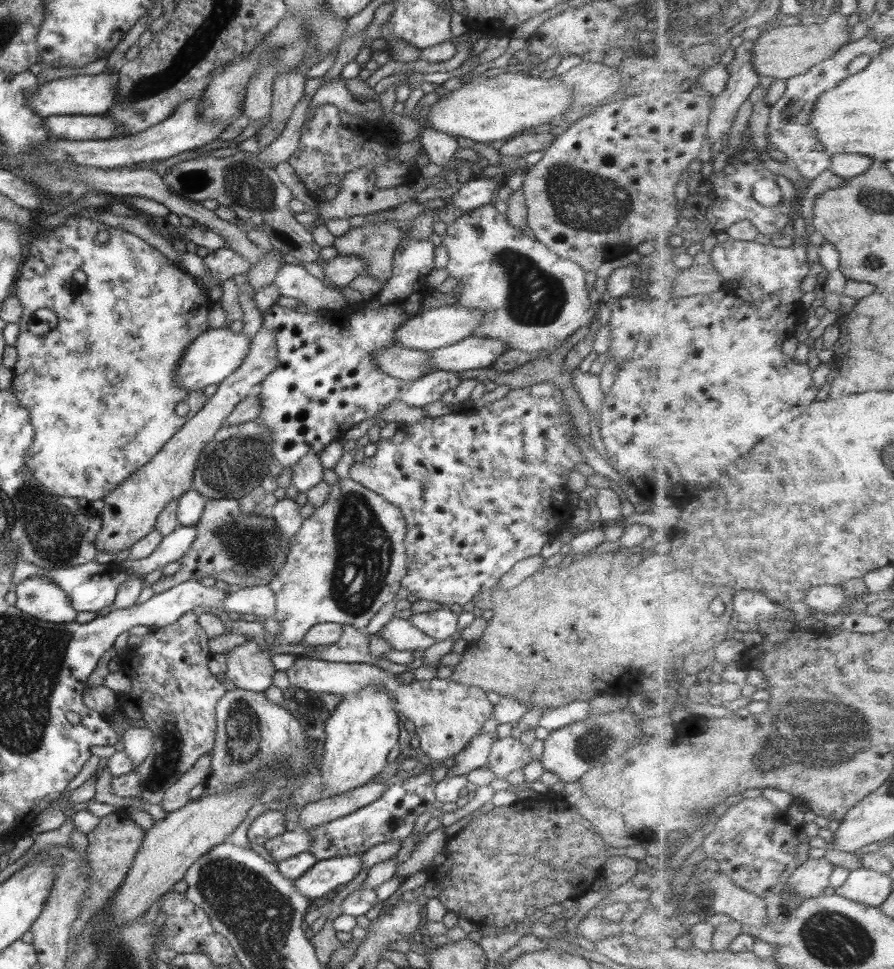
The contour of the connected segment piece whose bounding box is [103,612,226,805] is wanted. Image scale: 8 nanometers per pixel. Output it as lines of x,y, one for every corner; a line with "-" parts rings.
189,612
182,614
173,624
169,626
162,626
161,628
149,627
149,632
143,635
137,643
132,648
127,649
122,655
119,665
120,669
123,670
126,676
130,681
130,689
121,694
117,694
116,706
112,706
112,710
105,712
103,716
109,721
112,722
112,719
116,716
121,716
129,727
133,728
148,728
152,732
153,739
153,748
152,751
148,754
145,760
142,760
137,766
133,767
131,772
127,774
122,774
118,777
113,777
111,779
111,788
113,789
113,794
121,798
141,798
143,801
146,801
149,804
160,804
162,802
162,797
164,792
167,791
167,788
171,787
174,782
179,780
180,776
183,776
187,770
191,768
191,765
203,754
210,753
214,747
214,738
216,733
216,716
215,716
215,707
219,698
221,698
226,691
225,688
221,685
221,682
215,679
215,676
209,673
207,669
207,661
212,656
209,653
207,647
207,640
205,631
197,624
196,621
196,612

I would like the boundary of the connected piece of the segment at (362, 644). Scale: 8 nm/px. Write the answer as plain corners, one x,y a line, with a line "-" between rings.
341,625
341,628
342,631
337,642
322,646
319,650
309,650
309,653
300,656
315,657
325,660
325,662
374,664
393,675
407,670
406,665
391,663
385,658
373,659
367,649
369,638
365,631
353,629
351,625

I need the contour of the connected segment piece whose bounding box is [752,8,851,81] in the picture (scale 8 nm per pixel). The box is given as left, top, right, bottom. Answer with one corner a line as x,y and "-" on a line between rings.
833,8
826,21
821,24
813,21
810,25
804,25
799,22
796,25
765,29
753,44
755,48
752,63
760,75
787,81
805,74
812,66
833,58
840,48
850,43
849,36
851,27
847,17

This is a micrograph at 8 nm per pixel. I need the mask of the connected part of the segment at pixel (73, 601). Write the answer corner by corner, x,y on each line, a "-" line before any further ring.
90,560
77,566
58,568
57,570
44,570
41,577
49,579
55,583
55,586
59,586
67,596
69,604
77,612
96,612
105,608
105,606
110,606
114,601
119,584
127,580
128,574
123,570
119,570
116,564
101,564

